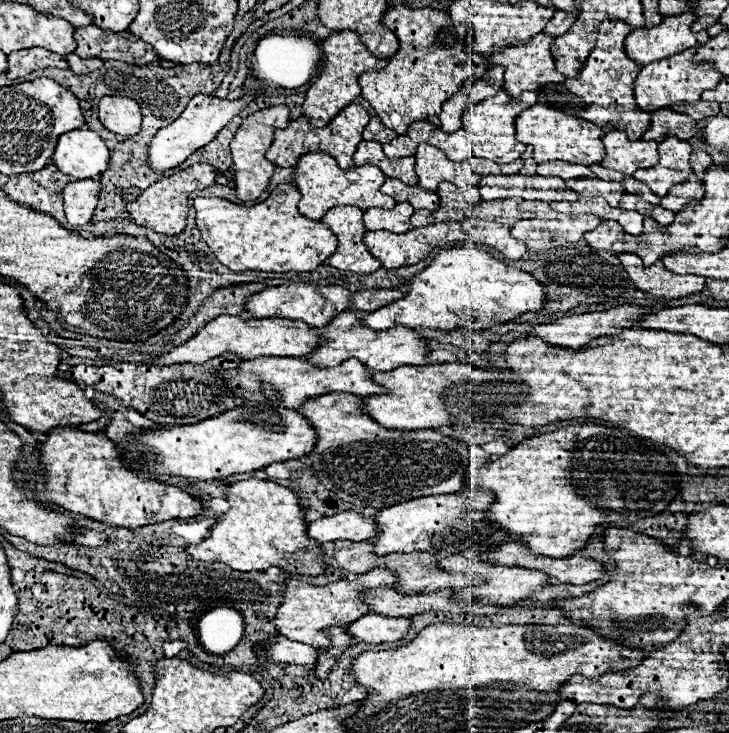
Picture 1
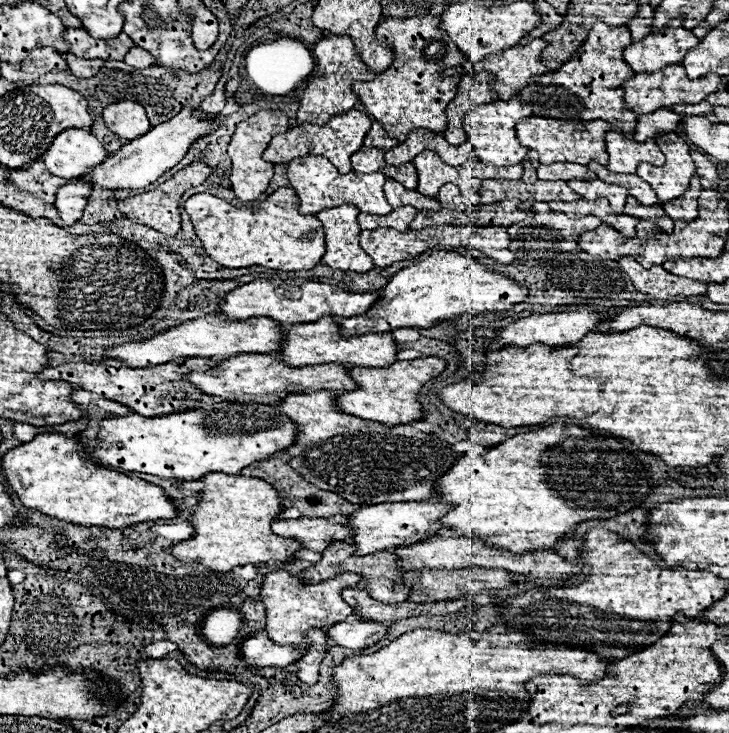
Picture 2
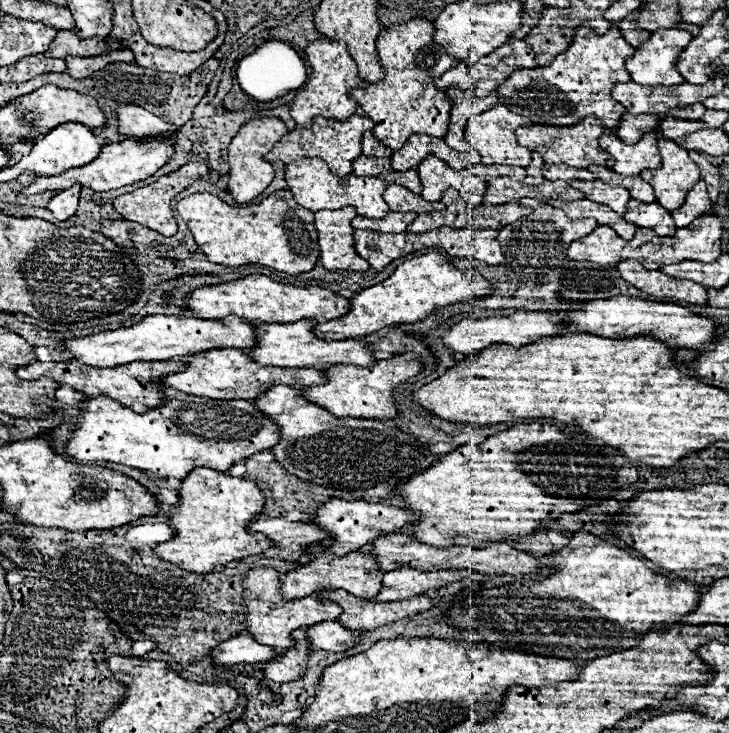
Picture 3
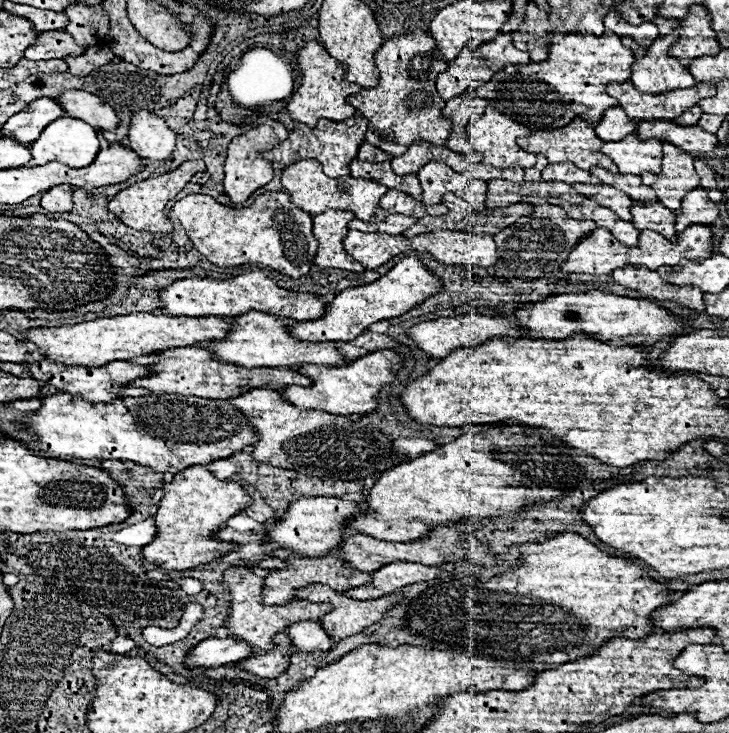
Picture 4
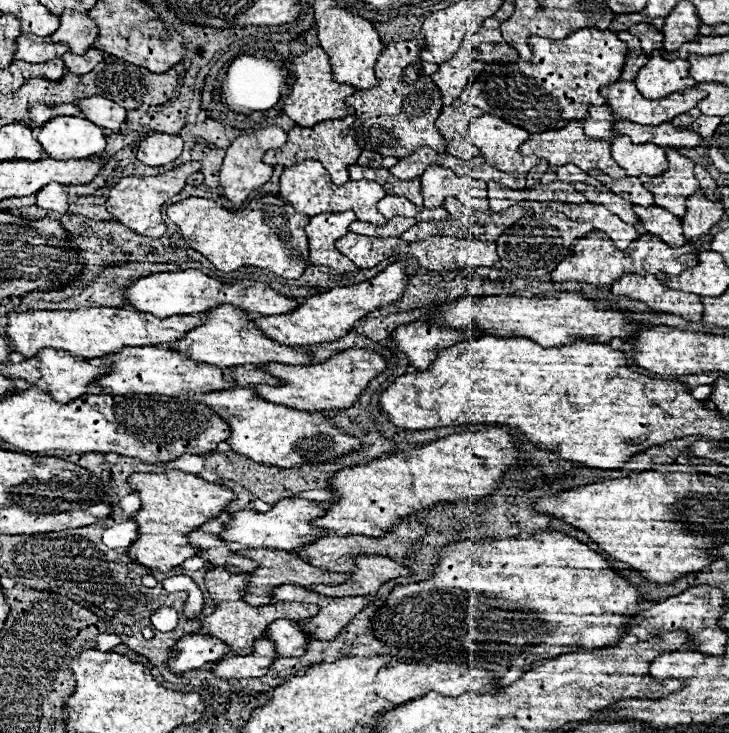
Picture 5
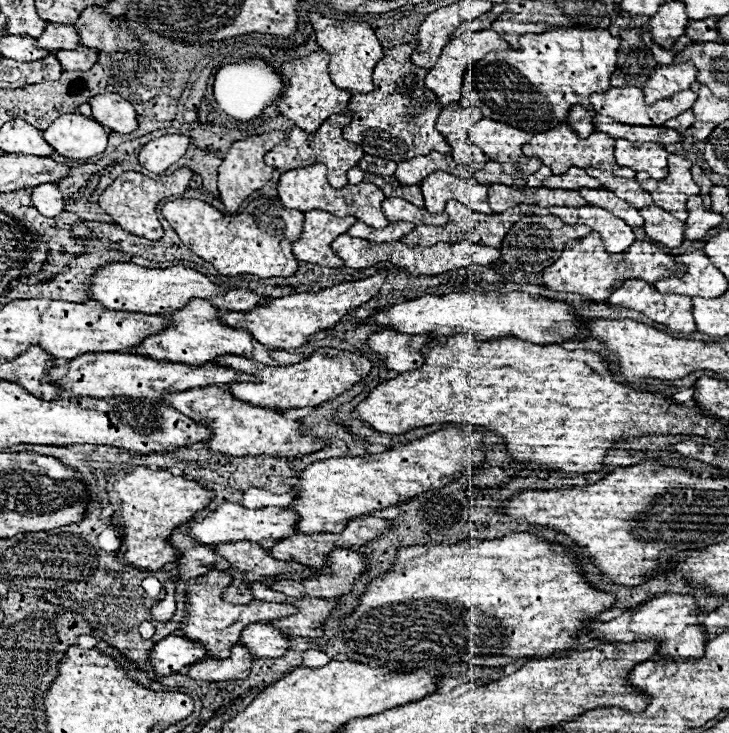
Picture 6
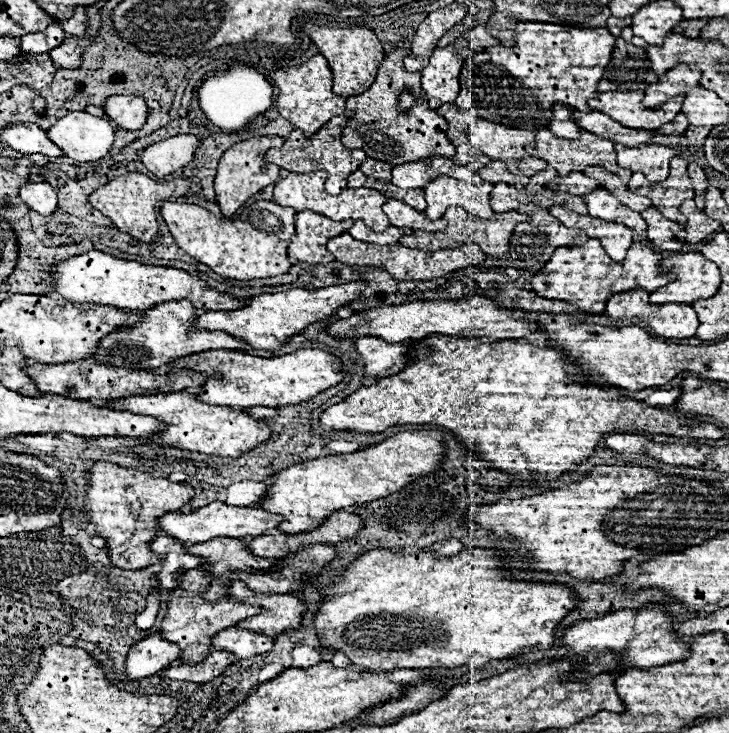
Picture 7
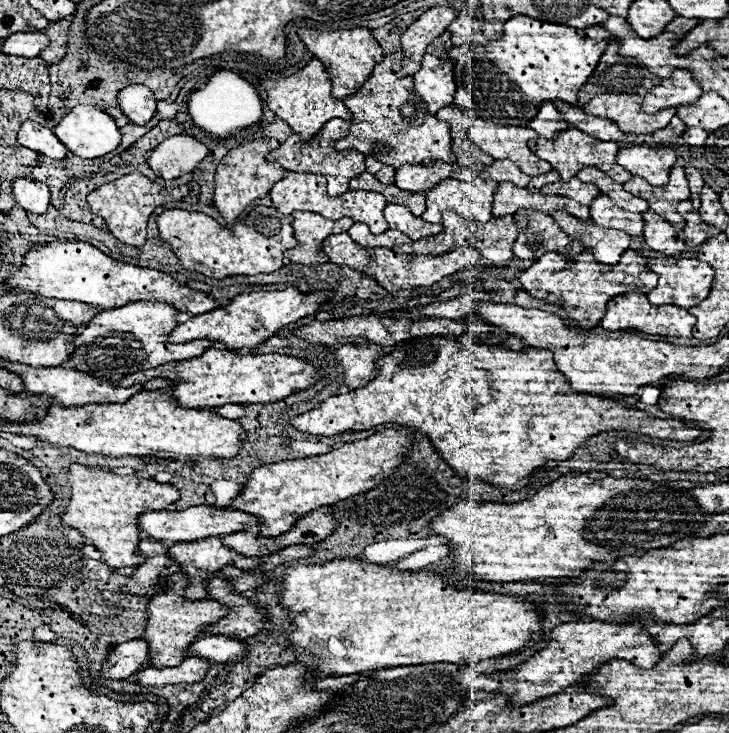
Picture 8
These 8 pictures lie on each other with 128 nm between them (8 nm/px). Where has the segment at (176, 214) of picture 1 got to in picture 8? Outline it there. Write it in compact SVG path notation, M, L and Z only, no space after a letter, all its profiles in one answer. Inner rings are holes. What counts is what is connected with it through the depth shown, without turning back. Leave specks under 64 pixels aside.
M132 172L126 176L120 176L118 180L112 180L96 190L92 190L88 194L88 206L94 214L102 216L110 228L110 232L122 240L128 246L142 246L146 242L146 224L150 214L154 212L154 208L170 204L170 202L178 202L182 198L188 196L188 188L166 188L160 186L156 182L152 182L150 178L142 176L140 172Z

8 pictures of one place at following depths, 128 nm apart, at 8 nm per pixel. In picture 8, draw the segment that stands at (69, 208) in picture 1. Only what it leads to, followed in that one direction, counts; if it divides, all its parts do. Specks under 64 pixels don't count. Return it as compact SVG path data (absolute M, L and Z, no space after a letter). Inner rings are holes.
M16 178L12 184L12 194L16 204L32 214L44 214L50 206L50 188L36 180Z

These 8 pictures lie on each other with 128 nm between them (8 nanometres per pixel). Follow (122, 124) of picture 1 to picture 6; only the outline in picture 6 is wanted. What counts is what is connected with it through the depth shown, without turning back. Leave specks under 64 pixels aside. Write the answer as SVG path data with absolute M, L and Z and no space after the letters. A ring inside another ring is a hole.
M180 134L160 136L142 146L138 154L140 164L154 174L162 174L166 168L170 168L184 156L184 152L188 150L188 144L190 144L188 136L180 136Z

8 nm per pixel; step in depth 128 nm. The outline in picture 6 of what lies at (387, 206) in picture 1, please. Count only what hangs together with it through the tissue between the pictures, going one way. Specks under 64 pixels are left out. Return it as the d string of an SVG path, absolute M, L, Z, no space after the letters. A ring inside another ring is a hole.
M314 164L308 168L284 172L278 180L278 198L286 208L300 210L300 212L324 210L324 212L330 212L338 218L356 216L358 220L366 222L370 228L384 228L384 224L388 224L384 212L380 212L380 204L386 196L382 194L382 190L378 186L364 182L364 184L354 184L354 186L346 184L344 188L336 190L326 182L326 166L324 164Z

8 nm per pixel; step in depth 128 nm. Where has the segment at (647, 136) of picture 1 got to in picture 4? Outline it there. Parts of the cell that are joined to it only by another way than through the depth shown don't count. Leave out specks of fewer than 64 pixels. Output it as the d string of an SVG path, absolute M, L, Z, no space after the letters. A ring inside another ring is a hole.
M620 106L608 108L602 114L602 120L594 126L594 132L604 142L618 142L628 134L636 132L636 120L630 120Z

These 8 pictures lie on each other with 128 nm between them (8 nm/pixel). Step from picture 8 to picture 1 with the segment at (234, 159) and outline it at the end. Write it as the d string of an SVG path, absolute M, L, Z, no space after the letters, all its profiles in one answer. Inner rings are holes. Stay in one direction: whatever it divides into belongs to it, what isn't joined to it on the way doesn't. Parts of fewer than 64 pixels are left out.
M272 106L272 108L264 108L258 110L254 114L250 114L248 118L244 118L242 126L238 128L238 132L234 134L234 138L230 140L230 152L232 152L232 160L234 160L234 180L236 180L236 194L240 200L256 200L270 184L272 172L274 172L274 164L270 160L266 160L266 150L272 144L272 134L278 128L286 128L288 126L288 108L286 106Z

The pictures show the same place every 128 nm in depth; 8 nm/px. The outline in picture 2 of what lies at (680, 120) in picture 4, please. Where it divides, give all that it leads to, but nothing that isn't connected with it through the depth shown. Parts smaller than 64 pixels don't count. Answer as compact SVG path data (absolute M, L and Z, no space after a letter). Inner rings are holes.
M702 102L702 104L674 104L670 107L672 112L678 112L680 116L708 116L712 112L712 104Z

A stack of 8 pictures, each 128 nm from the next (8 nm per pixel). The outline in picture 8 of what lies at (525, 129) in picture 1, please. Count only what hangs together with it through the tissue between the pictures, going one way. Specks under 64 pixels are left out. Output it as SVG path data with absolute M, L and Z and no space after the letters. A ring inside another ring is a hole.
M568 128L568 130L562 130L558 132L554 138L546 140L546 138L536 138L536 140L530 140L528 142L528 148L540 156L542 160L550 162L552 168L556 172L560 172L562 180L570 180L576 176L576 172L580 172L582 168L586 166L594 166L598 170L602 170L606 176L614 178L616 182L624 184L632 178L630 172L624 172L624 168L620 168L620 164L616 164L616 156L618 156L618 150L620 146L618 144L604 144L602 140L596 140L594 136L584 136L584 132L580 130L574 130L574 128Z

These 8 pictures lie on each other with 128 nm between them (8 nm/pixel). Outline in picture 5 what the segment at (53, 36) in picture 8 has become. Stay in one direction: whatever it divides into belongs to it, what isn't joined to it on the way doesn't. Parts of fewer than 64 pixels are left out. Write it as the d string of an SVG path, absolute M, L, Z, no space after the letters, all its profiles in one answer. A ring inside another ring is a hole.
M86 50L84 54L74 54L74 52L66 52L62 56L68 72L72 74L88 74L100 60L102 60L102 52L100 50Z

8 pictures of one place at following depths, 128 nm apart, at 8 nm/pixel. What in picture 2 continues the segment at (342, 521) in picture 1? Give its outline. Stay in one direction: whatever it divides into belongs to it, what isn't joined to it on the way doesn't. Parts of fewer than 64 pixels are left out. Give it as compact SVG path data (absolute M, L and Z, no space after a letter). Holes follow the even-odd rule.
M280 518L272 524L272 532L282 538L298 540L302 548L312 552L324 552L324 548L332 542L352 538L352 530L346 524L330 522L326 518Z

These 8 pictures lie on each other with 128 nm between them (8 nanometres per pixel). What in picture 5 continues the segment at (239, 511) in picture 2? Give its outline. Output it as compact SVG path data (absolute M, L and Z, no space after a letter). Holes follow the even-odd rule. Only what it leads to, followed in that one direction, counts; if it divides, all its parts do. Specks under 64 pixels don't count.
M170 470L162 474L134 472L128 478L128 484L132 492L140 496L140 510L132 518L138 526L138 538L128 548L128 556L156 572L168 572L180 566L184 560L198 556L200 550L190 546L188 534L206 524L210 518L220 516L224 506L234 500L234 492L230 492L228 488L180 470Z

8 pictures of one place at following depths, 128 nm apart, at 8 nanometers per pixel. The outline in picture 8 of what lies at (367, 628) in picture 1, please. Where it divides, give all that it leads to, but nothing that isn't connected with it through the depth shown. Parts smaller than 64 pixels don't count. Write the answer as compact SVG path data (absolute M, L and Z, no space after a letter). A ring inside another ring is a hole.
M202 636L188 648L188 656L198 656L208 662L228 662L240 660L248 654L244 642L232 640L228 636Z

